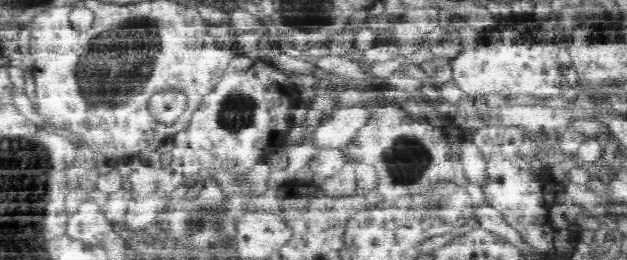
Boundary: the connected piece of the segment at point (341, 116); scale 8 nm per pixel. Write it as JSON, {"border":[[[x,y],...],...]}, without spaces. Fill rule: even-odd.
{"border":[[[357,104],[357,106],[343,106],[326,116],[323,124],[309,134],[311,142],[321,148],[339,148],[346,145],[369,124],[375,116],[373,105]]]}

